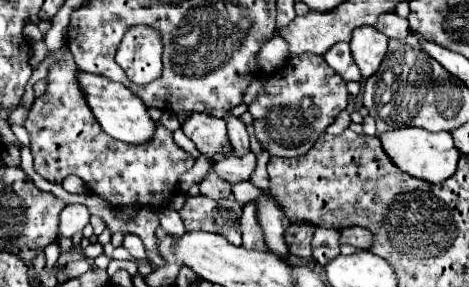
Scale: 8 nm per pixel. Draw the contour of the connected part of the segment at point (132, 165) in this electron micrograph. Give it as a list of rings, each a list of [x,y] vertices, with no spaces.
[[[67,49],[63,59],[49,67],[47,91],[35,99],[25,121],[25,129],[31,137],[35,171],[51,183],[61,183],[67,175],[77,175],[93,193],[115,205],[139,203],[161,209],[163,201],[169,201],[175,195],[181,173],[193,167],[193,157],[173,141],[171,131],[163,125],[157,127],[155,139],[147,145],[127,145],[117,143],[117,139],[109,139],[93,119],[93,113],[85,103],[85,95],[81,95],[77,75],[79,67]]]

